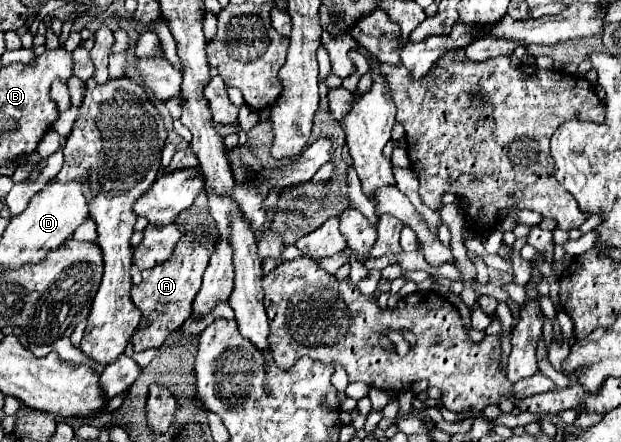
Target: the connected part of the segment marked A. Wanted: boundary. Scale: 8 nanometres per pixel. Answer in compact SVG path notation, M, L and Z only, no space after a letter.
M181 239L167 261L141 273L143 281L131 289L131 301L149 319L149 325L133 335L131 343L135 351L159 347L163 339L171 331L175 331L175 327L183 325L183 321L191 315L191 303L195 299L195 293L199 293L201 277L207 269L207 259L211 257L211 251L215 251L215 247L191 247L187 239Z

